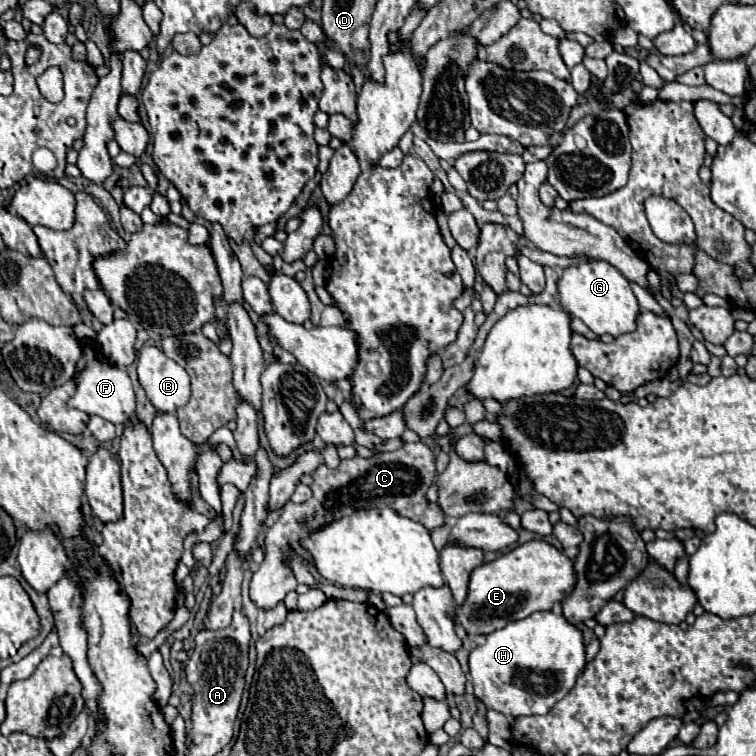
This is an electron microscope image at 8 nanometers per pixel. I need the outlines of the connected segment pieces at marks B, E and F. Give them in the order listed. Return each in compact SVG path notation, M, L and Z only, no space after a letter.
M145 345L139 351L137 375L149 403L159 413L175 413L191 397L187 371L167 359L159 347Z
M529 541L471 571L467 599L453 613L453 621L463 625L467 635L489 635L495 629L505 627L509 621L551 609L555 601L563 601L563 595L567 595L573 585L573 561L545 541Z
M83 343L83 359L79 361L75 379L77 379L77 391L69 399L71 407L85 411L87 415L99 415L111 421L113 425L125 425L135 415L137 399L129 375L125 373L125 369L119 369L111 365L107 359L103 359L103 353L95 345Z

